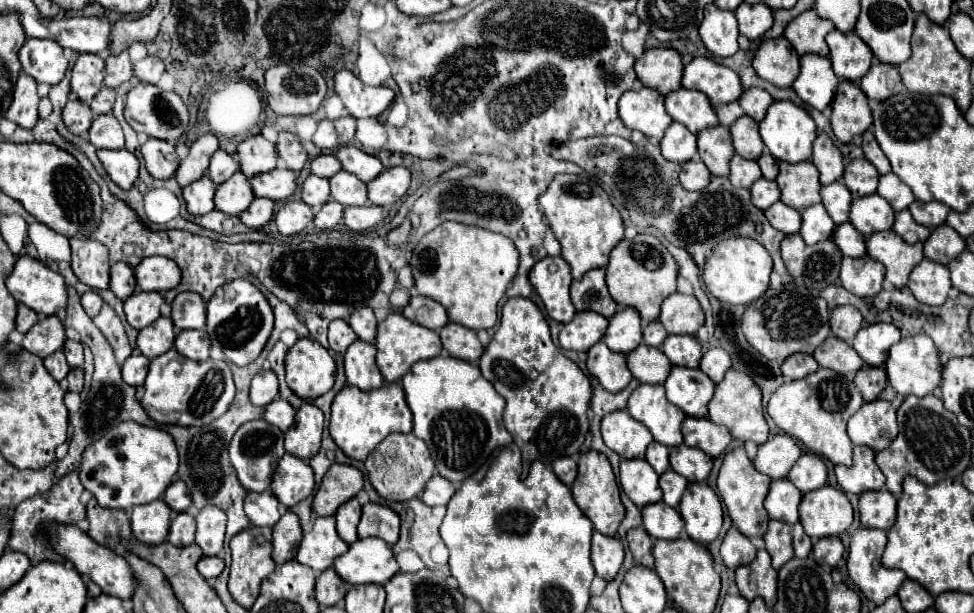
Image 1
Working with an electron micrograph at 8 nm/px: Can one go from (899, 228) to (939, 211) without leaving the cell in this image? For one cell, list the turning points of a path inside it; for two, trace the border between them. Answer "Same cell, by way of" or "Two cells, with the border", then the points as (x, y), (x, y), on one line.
Two cells, with the border (908, 208), (910, 210), (910, 213), (912, 214), (912, 217), (916, 220), (916, 223), (919, 223), (924, 227), (929, 227), (931, 230)

